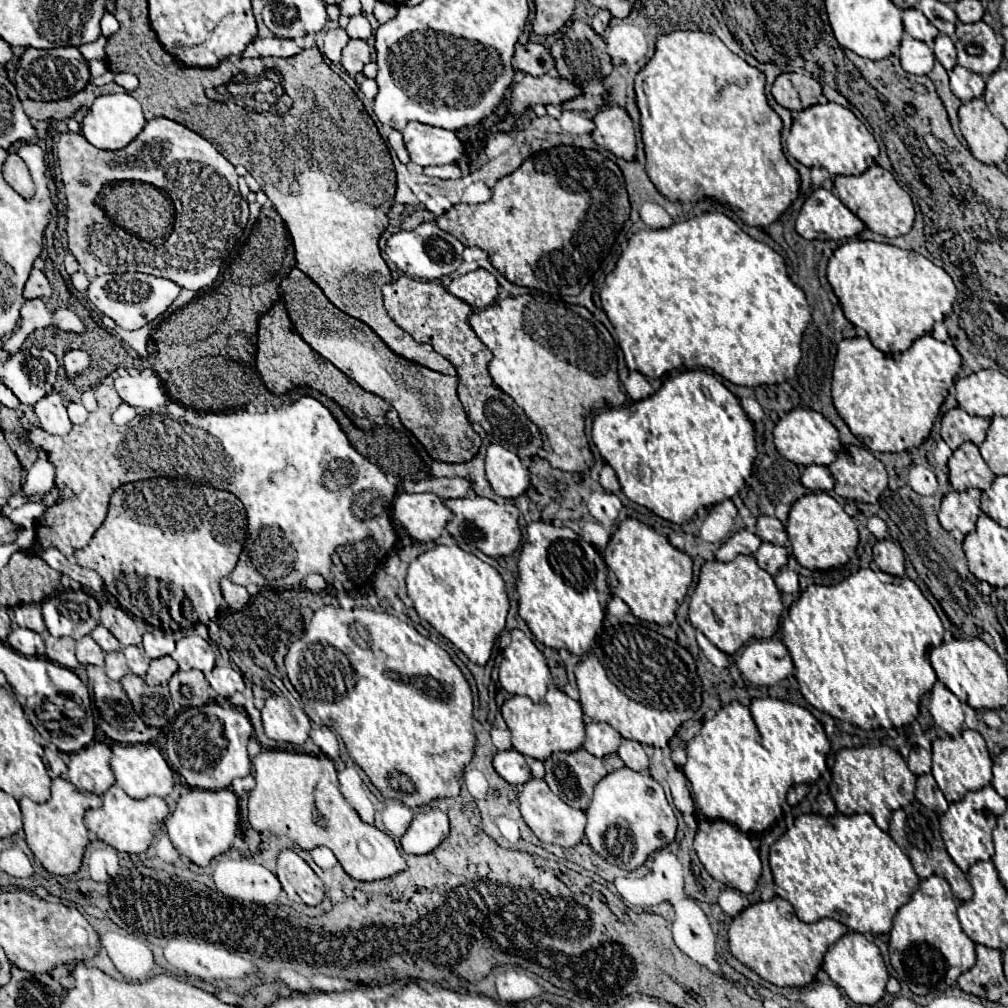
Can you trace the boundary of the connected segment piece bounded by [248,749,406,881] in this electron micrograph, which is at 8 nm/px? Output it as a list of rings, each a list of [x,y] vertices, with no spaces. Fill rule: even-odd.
[[[266,749],[254,759],[254,779],[256,787],[250,791],[248,799],[248,821],[252,829],[284,835],[306,851],[324,845],[336,855],[342,869],[358,881],[378,881],[406,869],[406,861],[394,839],[374,825],[364,823],[342,797],[334,763],[326,755]],[[312,805],[328,817],[328,829],[320,829],[312,823]]]

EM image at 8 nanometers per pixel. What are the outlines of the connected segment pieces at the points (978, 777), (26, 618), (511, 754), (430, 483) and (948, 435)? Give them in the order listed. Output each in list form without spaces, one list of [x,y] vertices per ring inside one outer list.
[[[964,731],[954,737],[938,737],[932,743],[932,775],[948,803],[960,801],[968,791],[982,789],[992,781],[992,759],[980,733]]]
[[[18,605],[12,609],[12,617],[20,627],[32,629],[36,633],[46,633],[38,605]]]
[[[516,749],[496,753],[492,765],[494,765],[496,773],[502,779],[506,779],[510,785],[524,785],[532,777],[524,755],[520,755]]]
[[[460,477],[452,479],[426,479],[414,483],[414,493],[438,493],[442,501],[446,499],[456,499],[456,497],[466,497],[470,495],[470,483]]]
[[[956,407],[942,417],[942,439],[948,443],[952,451],[966,441],[980,445],[986,439],[988,427],[990,427],[988,419],[972,417],[964,409]]]

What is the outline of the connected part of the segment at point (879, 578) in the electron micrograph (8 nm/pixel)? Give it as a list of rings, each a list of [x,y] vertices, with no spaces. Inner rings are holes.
[[[860,569],[856,575],[850,575],[848,579],[844,579],[838,585],[830,585],[830,587],[810,585],[800,595],[800,599],[790,607],[788,617],[790,617],[790,621],[784,621],[784,625],[782,625],[782,641],[784,641],[784,645],[788,647],[788,651],[792,655],[799,690],[802,691],[804,699],[812,707],[816,707],[822,713],[832,715],[834,719],[854,723],[854,725],[858,725],[862,729],[878,729],[878,727],[890,729],[892,725],[894,727],[904,727],[904,725],[912,725],[918,719],[918,715],[920,715],[920,699],[936,683],[936,673],[934,673],[934,669],[928,663],[928,653],[930,653],[930,649],[934,645],[942,643],[944,627],[942,627],[942,621],[940,621],[938,613],[930,605],[930,601],[922,595],[920,587],[912,579],[908,579],[908,577],[894,577],[894,575],[876,571],[876,569]]]

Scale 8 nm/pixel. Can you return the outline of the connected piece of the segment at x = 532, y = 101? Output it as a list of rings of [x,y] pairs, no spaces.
[[[524,75],[524,79],[520,83],[514,83],[512,89],[512,107],[510,107],[510,117],[506,121],[496,123],[492,129],[500,129],[500,131],[510,131],[516,117],[524,111],[524,107],[528,105],[536,105],[536,103],[552,103],[552,105],[562,105],[574,97],[580,97],[582,89],[570,81],[566,81],[564,77],[552,77],[552,75],[540,75],[540,77],[532,77],[532,75]]]

